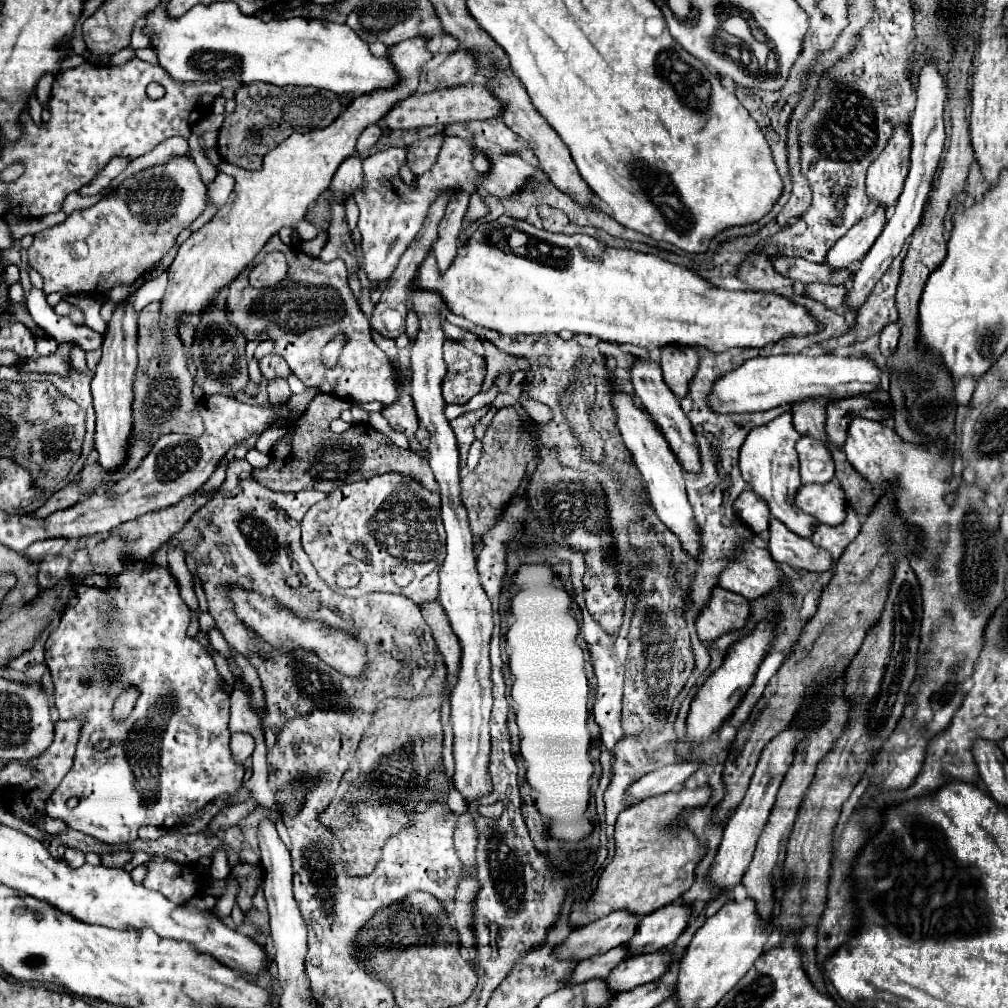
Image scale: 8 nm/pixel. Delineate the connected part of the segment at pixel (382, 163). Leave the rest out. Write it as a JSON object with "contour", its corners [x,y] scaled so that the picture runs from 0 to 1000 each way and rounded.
{"contour":[[[450,134],[442,136],[433,164],[425,172],[415,176],[413,188],[407,188],[403,182],[399,182],[395,174],[395,168],[403,164],[403,146],[375,150],[359,160],[361,182],[355,186],[355,189],[351,189],[351,199],[357,207],[355,227],[359,233],[359,259],[369,287],[387,277],[389,269],[395,263],[395,257],[417,229],[427,201],[438,191],[438,188],[452,184],[462,188],[462,184],[470,184],[472,178],[468,168],[468,154],[472,148],[474,146],[470,146],[466,140]]]}

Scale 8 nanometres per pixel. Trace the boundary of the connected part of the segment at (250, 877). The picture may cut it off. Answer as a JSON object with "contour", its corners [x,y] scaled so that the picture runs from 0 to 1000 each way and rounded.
{"contour":[[[240,854],[228,864],[228,868],[234,870],[238,876],[236,898],[244,906],[246,902],[250,902],[250,890],[254,888],[256,878],[260,876],[260,862],[258,862],[258,858],[250,858],[250,856]]]}

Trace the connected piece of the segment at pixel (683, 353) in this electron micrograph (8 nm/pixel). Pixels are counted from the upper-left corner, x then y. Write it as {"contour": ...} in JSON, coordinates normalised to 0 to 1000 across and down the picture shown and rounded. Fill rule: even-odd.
{"contour":[[[659,344],[657,348],[657,370],[661,382],[671,390],[671,394],[681,394],[685,388],[685,378],[692,368],[692,350],[687,344]]]}

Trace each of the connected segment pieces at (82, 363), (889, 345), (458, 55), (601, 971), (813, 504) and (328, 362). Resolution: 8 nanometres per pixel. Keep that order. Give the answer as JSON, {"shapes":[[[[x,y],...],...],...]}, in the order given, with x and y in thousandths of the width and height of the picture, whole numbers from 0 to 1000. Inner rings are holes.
{"shapes":[[[[74,343],[68,351],[70,361],[81,369],[87,369],[85,360],[85,349],[82,348],[78,343]]],[[[883,320],[875,326],[875,330],[873,330],[873,348],[875,348],[877,354],[883,354],[889,348],[891,336],[893,336],[893,322],[891,320]]],[[[452,49],[442,57],[442,61],[429,72],[425,72],[425,82],[444,82],[444,84],[462,84],[466,76],[474,70],[474,63],[462,49]]],[[[615,938],[611,941],[605,941],[603,945],[579,951],[571,957],[565,975],[579,975],[591,969],[601,969],[601,965],[605,965],[605,961],[609,961],[609,957],[613,957],[613,953],[621,951],[621,938]]],[[[831,477],[798,481],[790,491],[790,503],[808,511],[817,521],[833,521],[839,515],[839,493]]],[[[335,332],[331,334],[323,344],[321,344],[321,350],[319,350],[319,360],[323,364],[331,364],[335,360],[335,354],[337,354],[337,348],[339,344],[343,342],[343,332]]]]}

